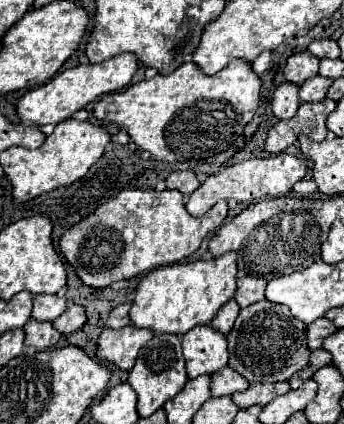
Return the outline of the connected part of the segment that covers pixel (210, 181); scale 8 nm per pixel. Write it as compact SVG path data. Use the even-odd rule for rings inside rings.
M275 154L269 158L251 158L233 166L223 168L221 172L209 176L187 200L187 210L193 216L203 216L211 210L211 206L219 200L237 200L237 202L253 202L261 198L275 198L275 196L285 196L287 192L293 190L295 182L303 180L307 174L307 160L297 158L293 154Z

